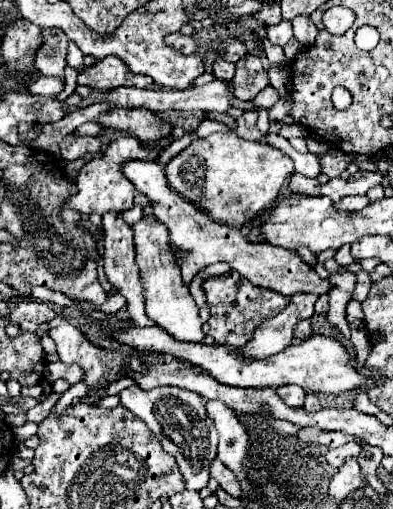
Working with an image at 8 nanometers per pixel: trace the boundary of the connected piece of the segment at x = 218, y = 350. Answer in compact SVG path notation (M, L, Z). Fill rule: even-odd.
M153 325L153 327L145 327L145 329L141 329L141 327L129 327L129 329L121 329L119 333L111 333L111 337L115 339L115 341L119 341L119 343L123 343L123 345L129 345L129 347L133 347L133 349L139 349L139 351L149 351L149 353L169 353L169 355L173 355L173 357L177 357L177 359L181 359L181 361L187 361L187 363L191 363L191 365L195 365L195 367L199 367L199 369L203 369L203 371L207 371L213 379L217 379L219 383L223 383L223 385L231 385L231 387L283 387L283 385L299 385L299 387L303 387L307 393L325 393L325 395L339 395L341 391L353 391L353 389L359 389L359 387L367 387L369 383L373 383L373 381L369 381L369 379L365 379L363 375L359 375L351 365L349 365L349 353L343 349L343 345L339 343L339 341L335 341L335 339L331 339L331 337L323 337L323 335L311 335L311 337L307 337L307 339L303 339L303 341L299 341L299 343L293 343L293 345L289 345L285 351L281 351L281 353L277 353L277 355L273 355L273 357L267 357L267 359L247 359L247 357L243 357L243 353L239 353L239 349L237 347L231 347L231 345L217 345L217 343L213 343L213 345L205 345L205 343L185 343L185 341L177 341L177 339L173 339L165 329L161 329L159 325Z

